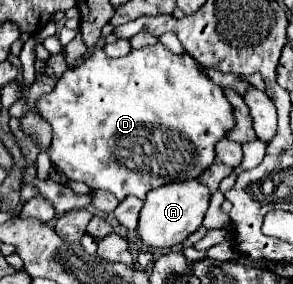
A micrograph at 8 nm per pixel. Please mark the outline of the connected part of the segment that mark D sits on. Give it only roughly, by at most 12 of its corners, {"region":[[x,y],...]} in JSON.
{"region":[[95,49],[35,103],[119,201],[199,177],[233,107],[191,55]]}

